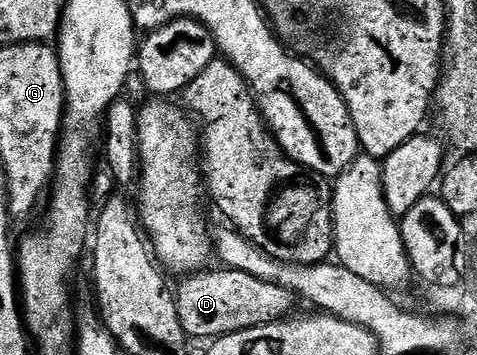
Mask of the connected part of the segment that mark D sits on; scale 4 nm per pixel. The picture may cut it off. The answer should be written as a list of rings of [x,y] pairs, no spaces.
[[[219,268],[213,273],[189,273],[181,280],[184,282],[180,286],[175,286],[178,319],[189,338],[225,337],[238,331],[246,331],[250,327],[262,327],[275,321],[283,321],[293,312],[291,309],[294,295],[286,287],[278,287],[278,283],[246,275],[246,271]]]

